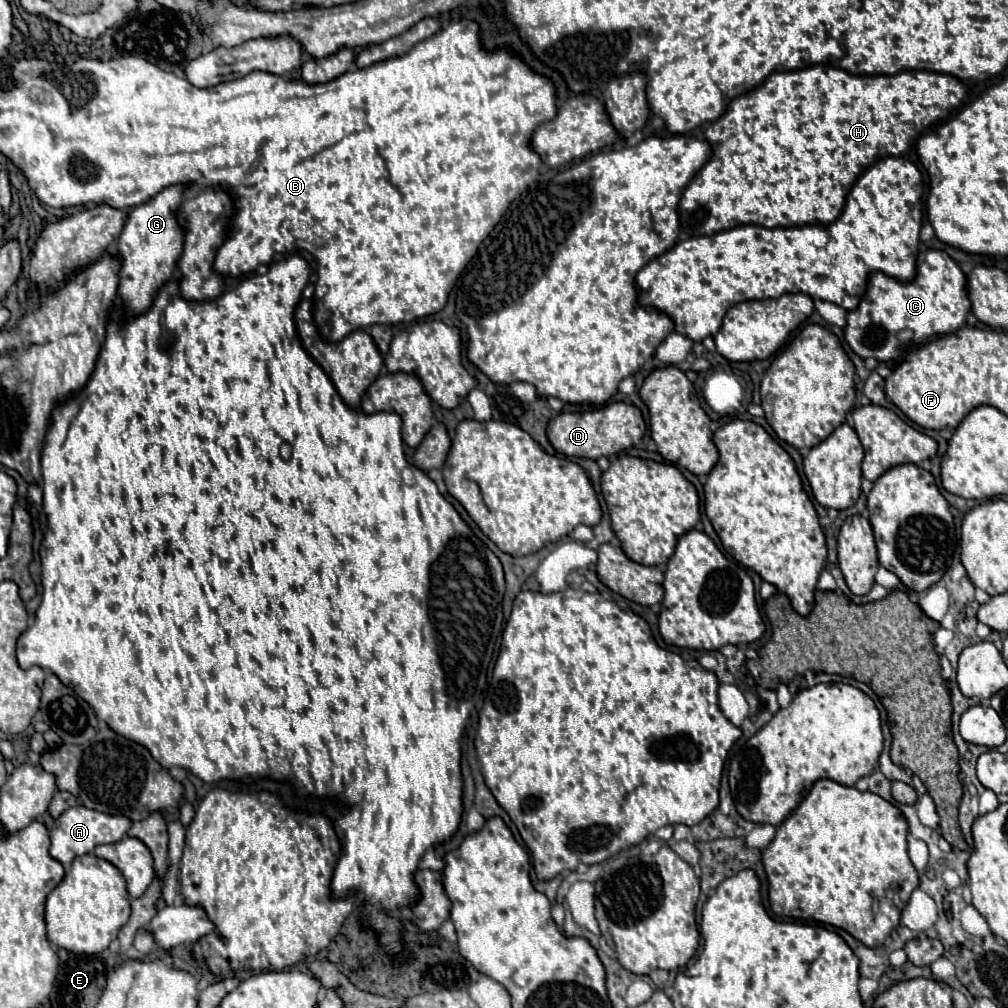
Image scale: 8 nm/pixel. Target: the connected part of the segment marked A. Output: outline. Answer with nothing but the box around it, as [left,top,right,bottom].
[49,805,131,867]

